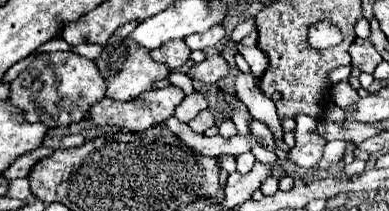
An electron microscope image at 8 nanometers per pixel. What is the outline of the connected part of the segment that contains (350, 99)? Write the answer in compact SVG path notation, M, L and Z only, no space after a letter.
M340 81L340 83L333 88L330 93L332 94L333 102L338 107L352 109L352 107L358 103L358 93L350 87L348 81Z

